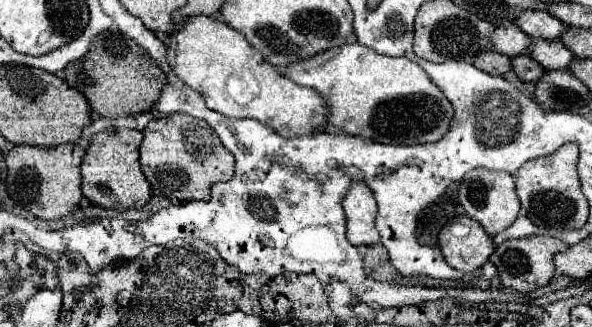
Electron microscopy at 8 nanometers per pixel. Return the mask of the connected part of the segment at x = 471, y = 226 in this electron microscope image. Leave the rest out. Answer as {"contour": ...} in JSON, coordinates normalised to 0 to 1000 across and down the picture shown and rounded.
{"contour":[[[772,664],[742,713],[742,755],[752,798],[782,829],[799,835],[829,786],[836,749],[816,694],[792,664]]]}

